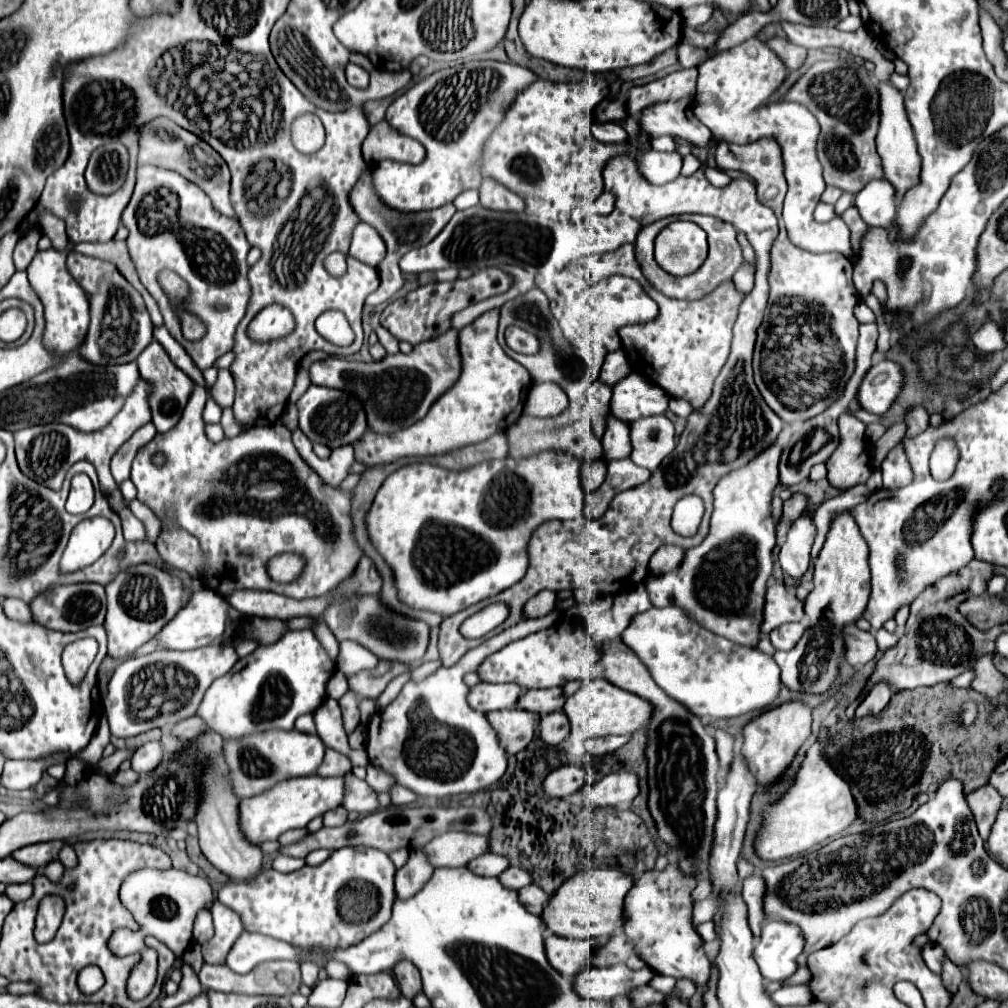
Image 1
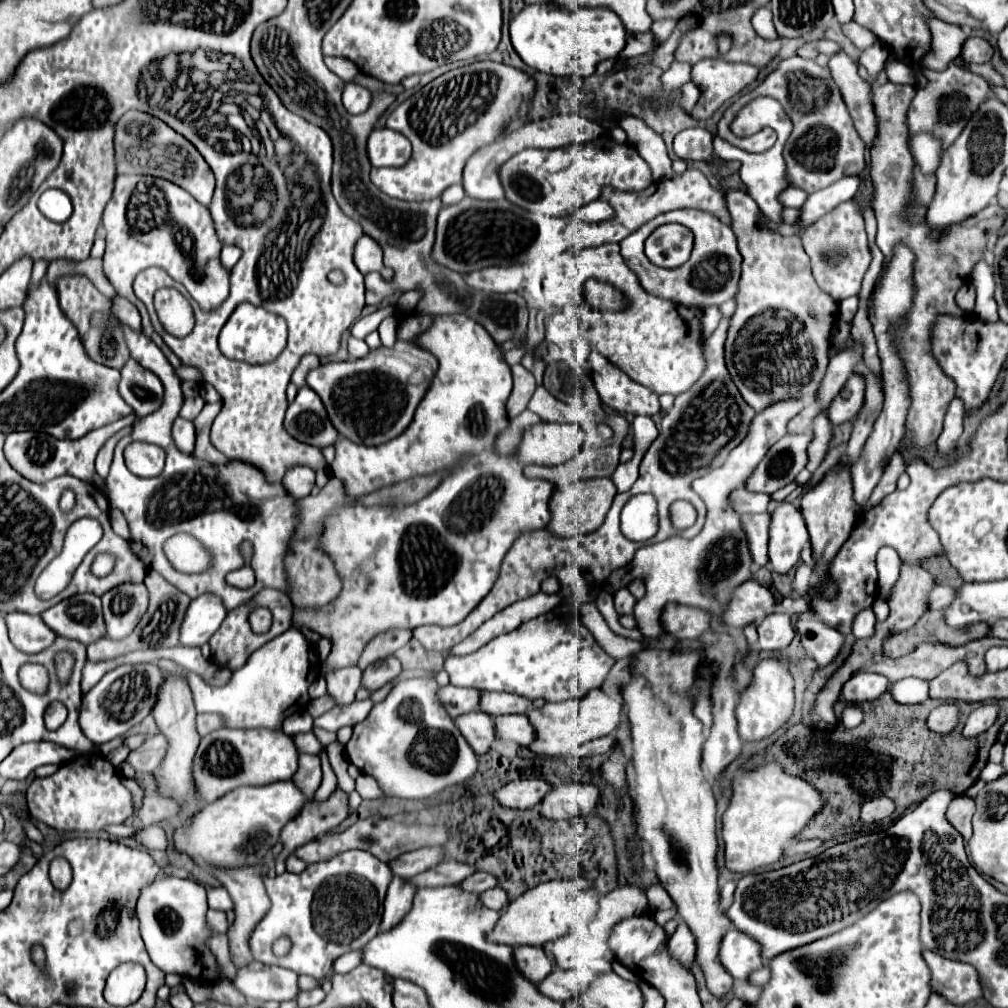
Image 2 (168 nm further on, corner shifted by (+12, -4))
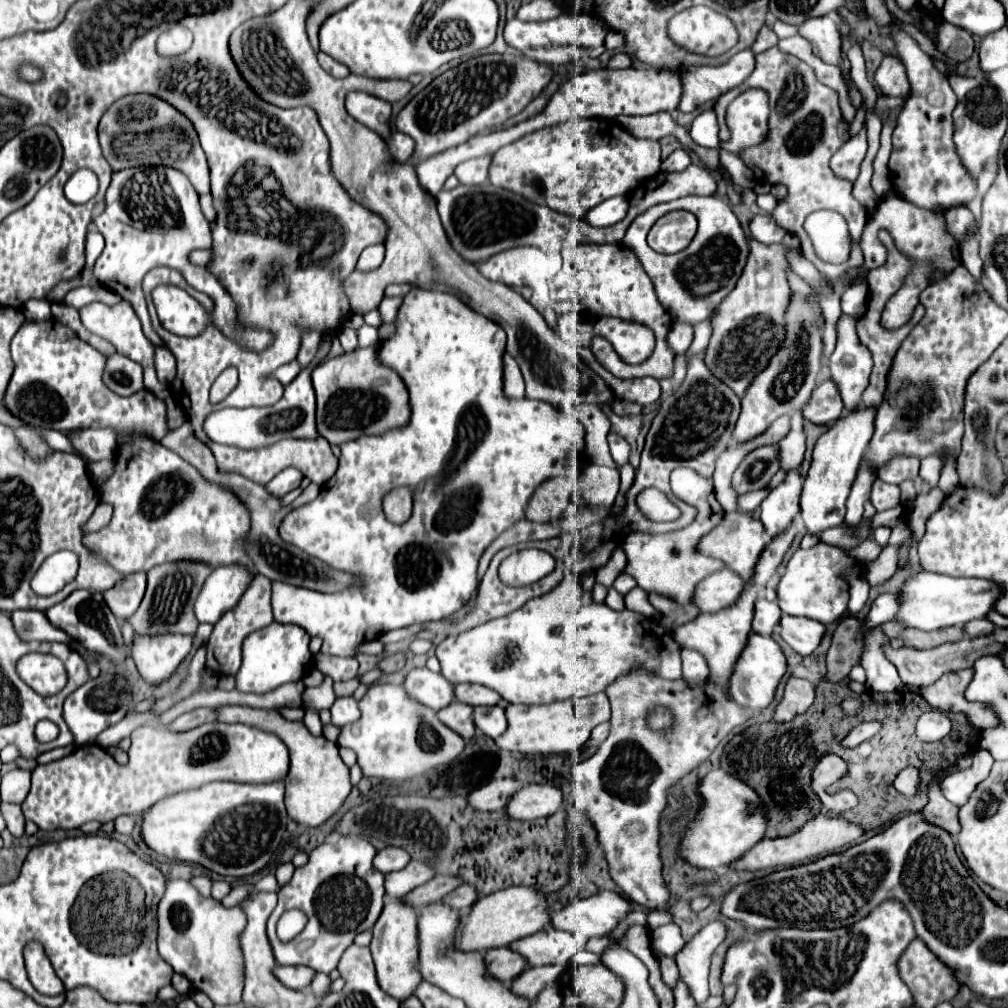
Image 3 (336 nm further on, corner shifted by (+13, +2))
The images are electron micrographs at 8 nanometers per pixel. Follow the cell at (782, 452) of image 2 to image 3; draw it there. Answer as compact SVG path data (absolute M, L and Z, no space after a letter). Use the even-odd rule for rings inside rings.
M776 445L754 449L744 457L744 461L734 471L732 487L736 487L738 495L762 489L772 479L772 475L778 473L778 469L780 461Z

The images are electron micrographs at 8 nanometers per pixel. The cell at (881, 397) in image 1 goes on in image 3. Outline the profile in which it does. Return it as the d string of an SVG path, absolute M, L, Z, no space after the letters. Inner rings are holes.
M826 379L812 391L812 397L802 409L802 415L806 421L816 425L832 425L842 415L842 409L844 405L836 385L830 379Z

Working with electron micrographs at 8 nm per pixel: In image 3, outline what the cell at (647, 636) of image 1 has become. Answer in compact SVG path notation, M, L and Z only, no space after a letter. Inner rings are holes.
M610 587L608 589L608 595L606 595L606 601L604 601L610 609L614 609L614 611L622 611L624 609L624 597L620 595L620 593L616 593L616 589L614 587Z

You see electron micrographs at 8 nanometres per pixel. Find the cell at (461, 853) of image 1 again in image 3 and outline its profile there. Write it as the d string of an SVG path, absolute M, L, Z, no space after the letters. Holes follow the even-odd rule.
M384 847L376 853L372 865L380 871L380 873L392 873L392 871L398 871L398 869L404 869L408 865L410 857L404 849L398 849L398 847Z

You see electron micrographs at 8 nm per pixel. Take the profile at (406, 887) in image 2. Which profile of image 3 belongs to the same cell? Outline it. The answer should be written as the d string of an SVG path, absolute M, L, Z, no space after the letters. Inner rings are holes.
M388 899L380 919L374 925L374 939L370 943L370 949L376 965L376 979L380 981L384 993L396 997L398 1001L404 1001L410 995L414 995L416 985L420 985L422 981L420 971L416 969L416 957L418 957L416 921L418 913L414 907L404 905L400 899Z

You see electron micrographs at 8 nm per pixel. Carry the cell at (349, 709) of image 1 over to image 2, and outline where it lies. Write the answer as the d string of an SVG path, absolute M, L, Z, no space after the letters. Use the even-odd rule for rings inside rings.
M343 667L343 669L331 669L325 675L327 681L327 693L333 697L337 707L349 705L355 701L355 693L361 685L361 669L359 667Z

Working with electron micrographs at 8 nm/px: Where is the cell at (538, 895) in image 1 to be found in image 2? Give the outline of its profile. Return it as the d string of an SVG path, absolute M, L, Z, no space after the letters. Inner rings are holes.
M499 887L481 893L481 899L489 909L497 909L497 911L503 911L503 907L507 907L507 903L509 903L509 895Z

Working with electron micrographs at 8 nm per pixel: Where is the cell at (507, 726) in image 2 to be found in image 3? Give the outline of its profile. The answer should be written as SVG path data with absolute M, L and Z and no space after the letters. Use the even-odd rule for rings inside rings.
M498 705L494 707L474 707L474 725L488 737L498 737L500 733L506 731L508 723L504 717L504 709L500 709Z

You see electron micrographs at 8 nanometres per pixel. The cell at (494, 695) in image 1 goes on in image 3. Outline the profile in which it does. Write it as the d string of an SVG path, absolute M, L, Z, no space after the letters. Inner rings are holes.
M426 667L410 669L404 677L404 689L408 697L414 701L420 701L422 705L428 705L430 709L442 709L450 705L454 697L454 685L440 677L438 673L432 673Z

